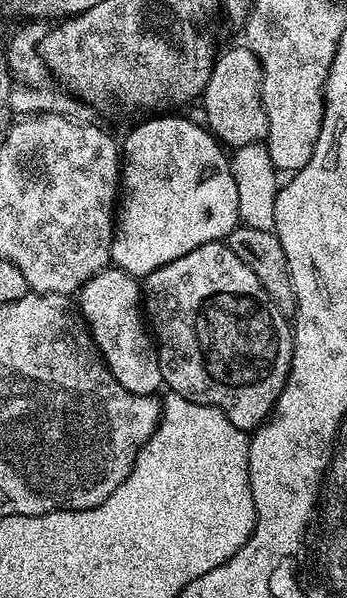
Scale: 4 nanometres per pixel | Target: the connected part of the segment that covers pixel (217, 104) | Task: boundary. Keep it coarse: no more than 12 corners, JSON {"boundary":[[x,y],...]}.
{"boundary":[[239,46],[215,59],[202,95],[231,149],[263,143],[262,67]]}

